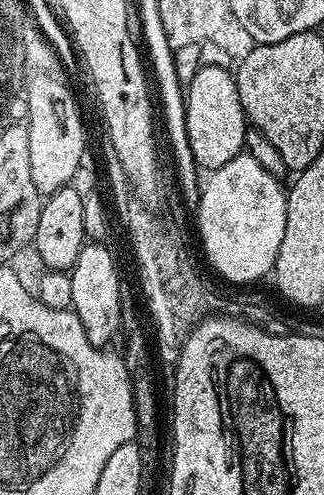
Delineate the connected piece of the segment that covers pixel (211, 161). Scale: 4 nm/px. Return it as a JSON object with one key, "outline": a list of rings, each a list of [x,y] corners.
{"outline":[[[210,62],[204,63],[185,85],[185,130],[195,163],[200,169],[214,170],[225,166],[244,151],[249,121],[243,113],[234,75],[228,69]]]}

